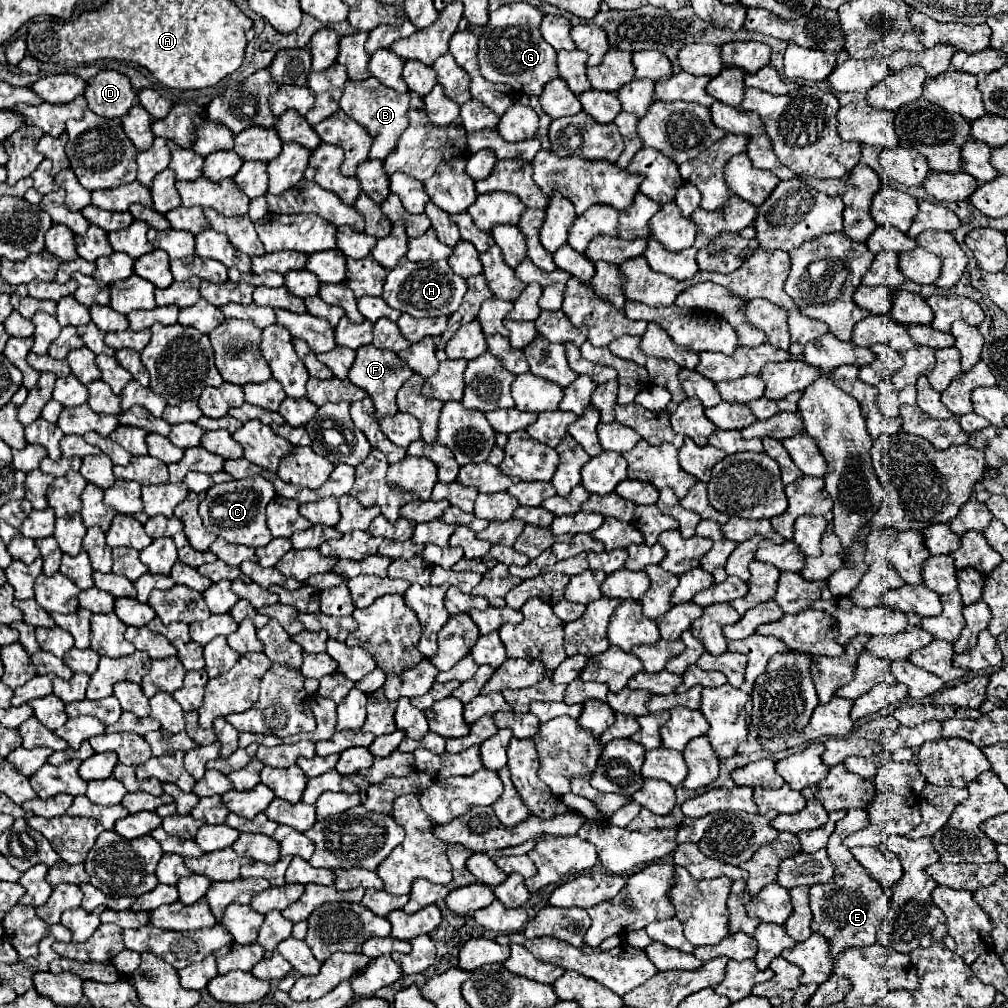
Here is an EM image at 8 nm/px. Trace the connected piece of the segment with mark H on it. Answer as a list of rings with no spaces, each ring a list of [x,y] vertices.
[[[403,256],[399,266],[389,270],[387,274],[383,298],[391,308],[407,312],[413,318],[427,318],[427,316],[451,316],[459,308],[465,292],[467,292],[465,278],[457,276],[447,264],[447,260],[411,262]]]

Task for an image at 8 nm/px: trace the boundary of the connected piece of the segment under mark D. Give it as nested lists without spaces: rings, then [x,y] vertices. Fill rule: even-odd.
[[[101,70],[85,90],[87,106],[105,118],[121,118],[137,102],[129,78],[117,70]]]

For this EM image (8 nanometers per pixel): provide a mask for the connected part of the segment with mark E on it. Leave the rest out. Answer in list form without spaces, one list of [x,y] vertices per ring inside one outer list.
[[[847,810],[847,816],[837,822],[835,832],[831,834],[831,838],[827,842],[827,854],[835,868],[835,876],[833,876],[831,884],[817,884],[809,892],[811,912],[813,912],[811,930],[829,938],[833,958],[837,958],[843,950],[847,950],[851,946],[873,944],[877,930],[881,928],[883,906],[889,904],[889,894],[879,886],[879,882],[875,878],[869,878],[869,874],[865,874],[865,868],[859,866],[859,862],[853,858],[849,848],[841,846],[841,842],[849,834],[865,828],[867,824],[869,824],[869,818],[867,818],[865,810]]]

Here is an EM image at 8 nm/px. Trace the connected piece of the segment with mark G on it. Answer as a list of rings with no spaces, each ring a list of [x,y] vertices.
[[[525,2],[505,4],[489,14],[489,22],[479,36],[481,74],[489,82],[509,84],[517,92],[539,96],[543,86],[557,78],[557,52],[543,40],[539,24],[543,14]]]

